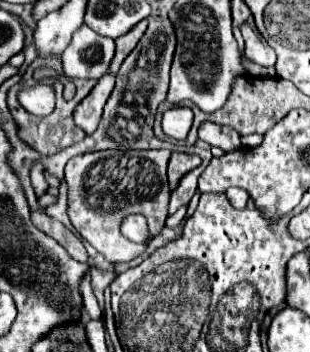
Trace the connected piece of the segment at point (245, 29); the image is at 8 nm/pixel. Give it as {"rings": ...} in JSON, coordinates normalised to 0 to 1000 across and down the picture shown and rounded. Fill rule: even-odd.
{"rings":[[[781,71],[781,105],[787,105],[787,156],[826,179],[826,185],[845,185],[845,190],[877,190],[890,179],[890,156],[884,145],[865,134],[865,122],[819,88],[806,82],[800,71]]]}

